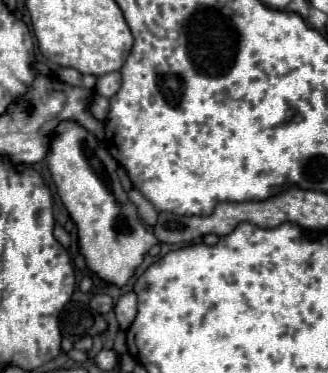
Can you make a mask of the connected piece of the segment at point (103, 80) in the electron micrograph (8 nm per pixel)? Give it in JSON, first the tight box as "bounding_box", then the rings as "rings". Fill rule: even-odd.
{"bounding_box":[96,72,120,98],"rings":[[[110,72],[110,74],[104,74],[104,76],[98,76],[98,82],[96,82],[96,94],[104,96],[104,98],[112,98],[118,88],[120,88],[120,72]]]}

